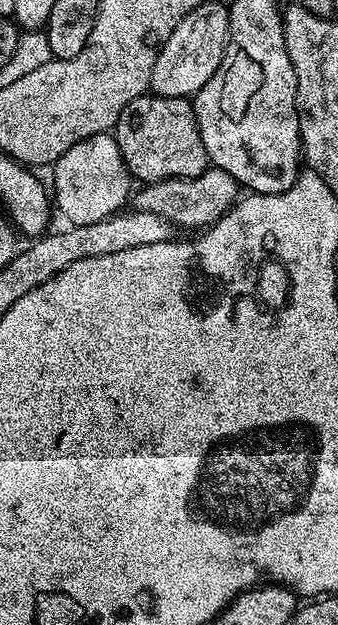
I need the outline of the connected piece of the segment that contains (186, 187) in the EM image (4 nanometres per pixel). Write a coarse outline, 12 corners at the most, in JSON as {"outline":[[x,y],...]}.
{"outline":[[230,173],[164,179],[135,206],[180,227],[204,229],[237,202]]}

